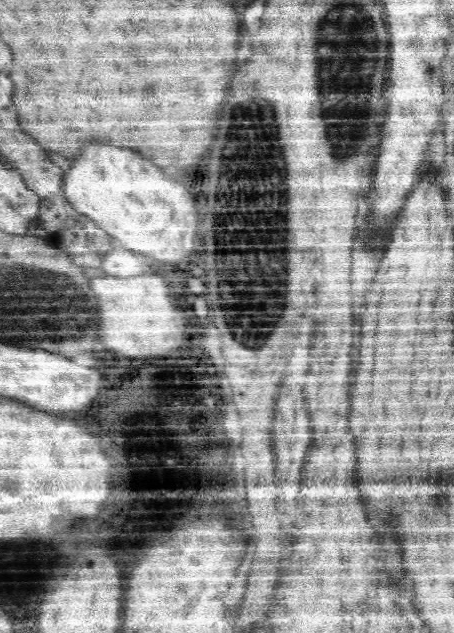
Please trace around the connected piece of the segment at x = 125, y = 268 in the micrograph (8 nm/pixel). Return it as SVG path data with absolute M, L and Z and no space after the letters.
M129 249L109 251L103 259L103 269L109 275L117 275L117 277L129 277L129 275L137 275L137 273L153 273L149 259L141 253L129 251Z

